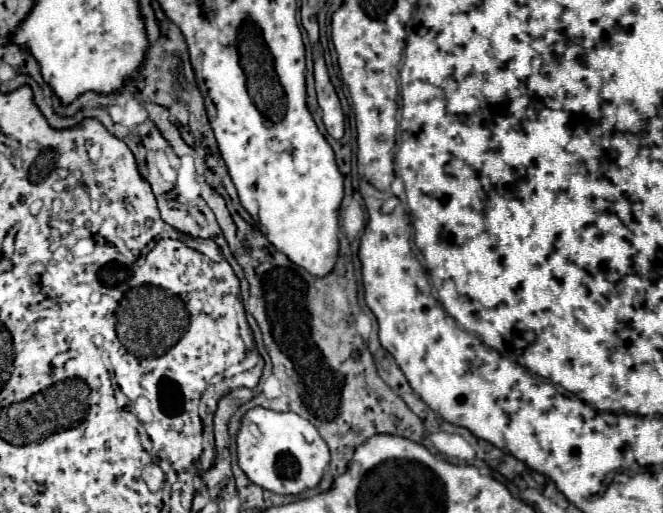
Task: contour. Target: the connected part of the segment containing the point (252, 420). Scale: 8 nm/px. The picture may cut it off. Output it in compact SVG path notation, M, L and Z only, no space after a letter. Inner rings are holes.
M254 407L242 419L238 433L238 461L248 479L256 485L282 495L300 495L322 481L324 469L330 463L330 451L308 419L292 411L276 413Z

